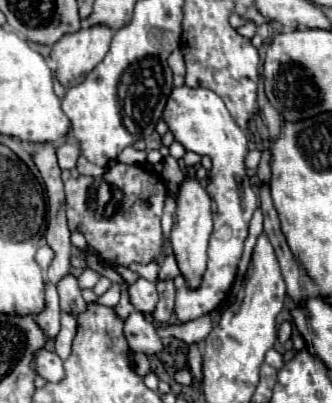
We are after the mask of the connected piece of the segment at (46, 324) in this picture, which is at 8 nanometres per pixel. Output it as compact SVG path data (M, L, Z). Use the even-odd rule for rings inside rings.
M46 282L46 308L34 316L36 324L44 332L48 340L54 340L60 332L60 306L58 306L58 292L56 286Z

